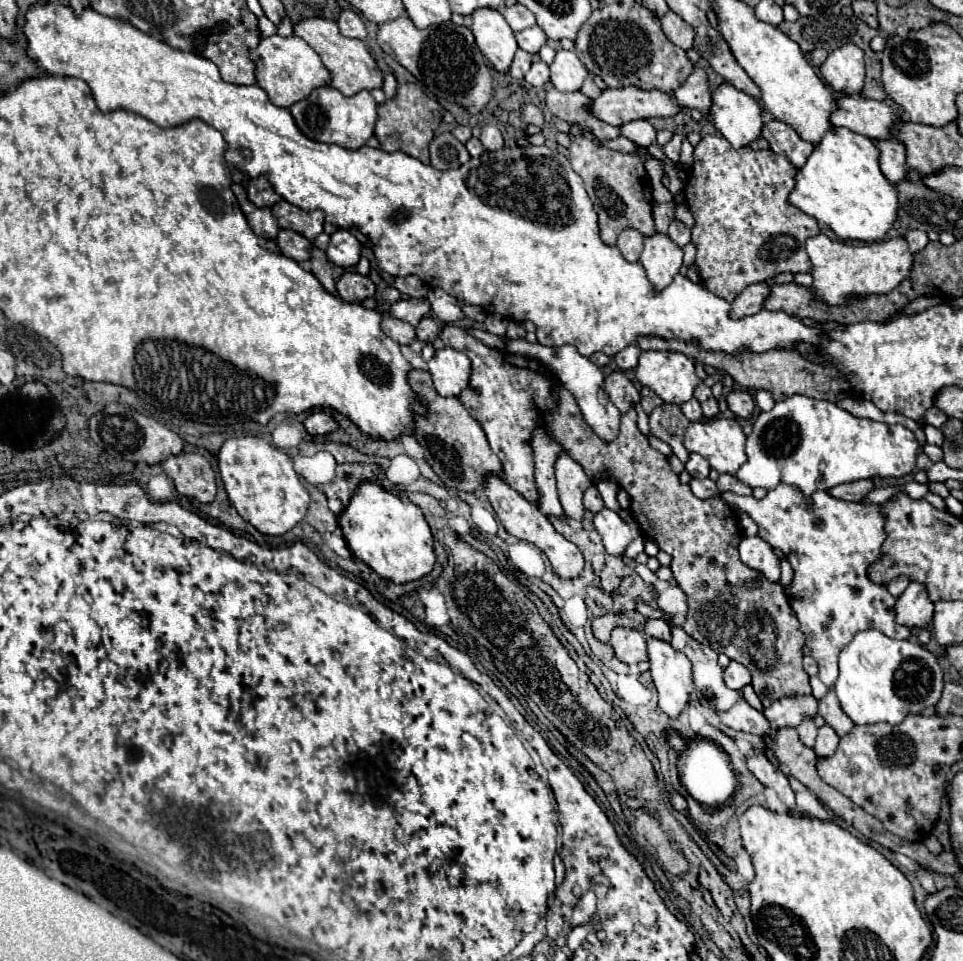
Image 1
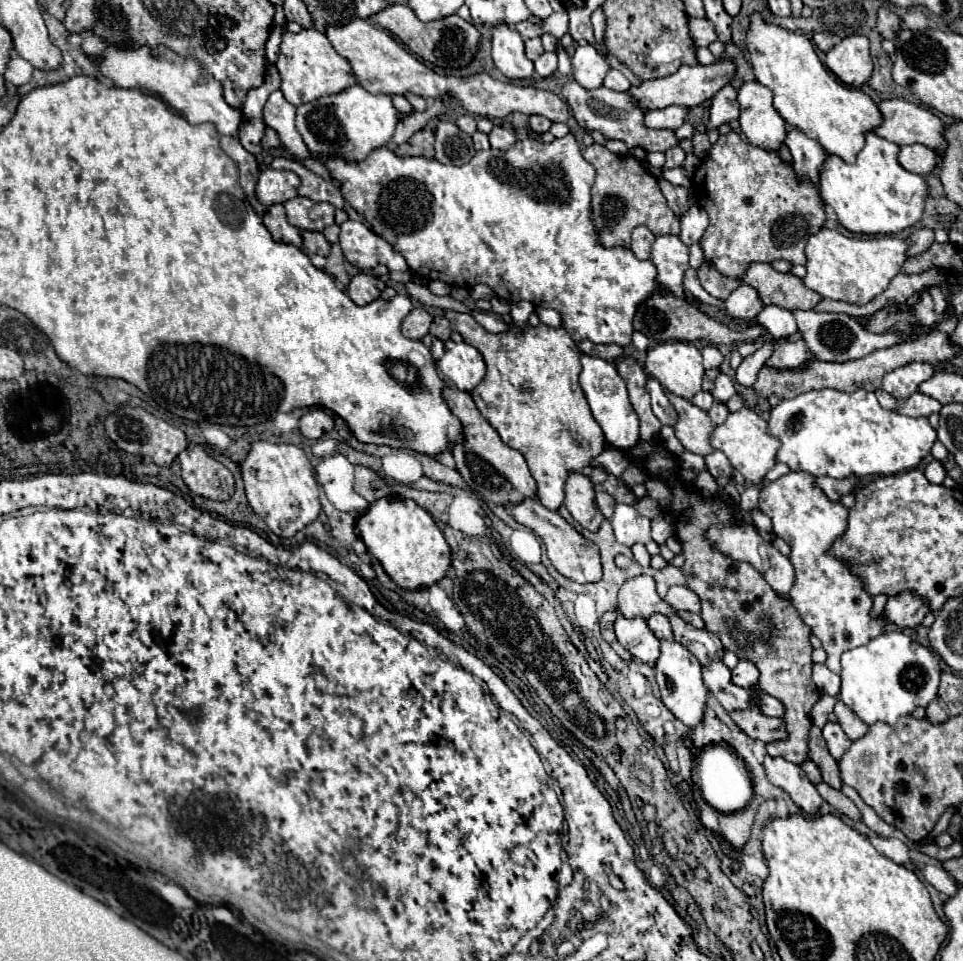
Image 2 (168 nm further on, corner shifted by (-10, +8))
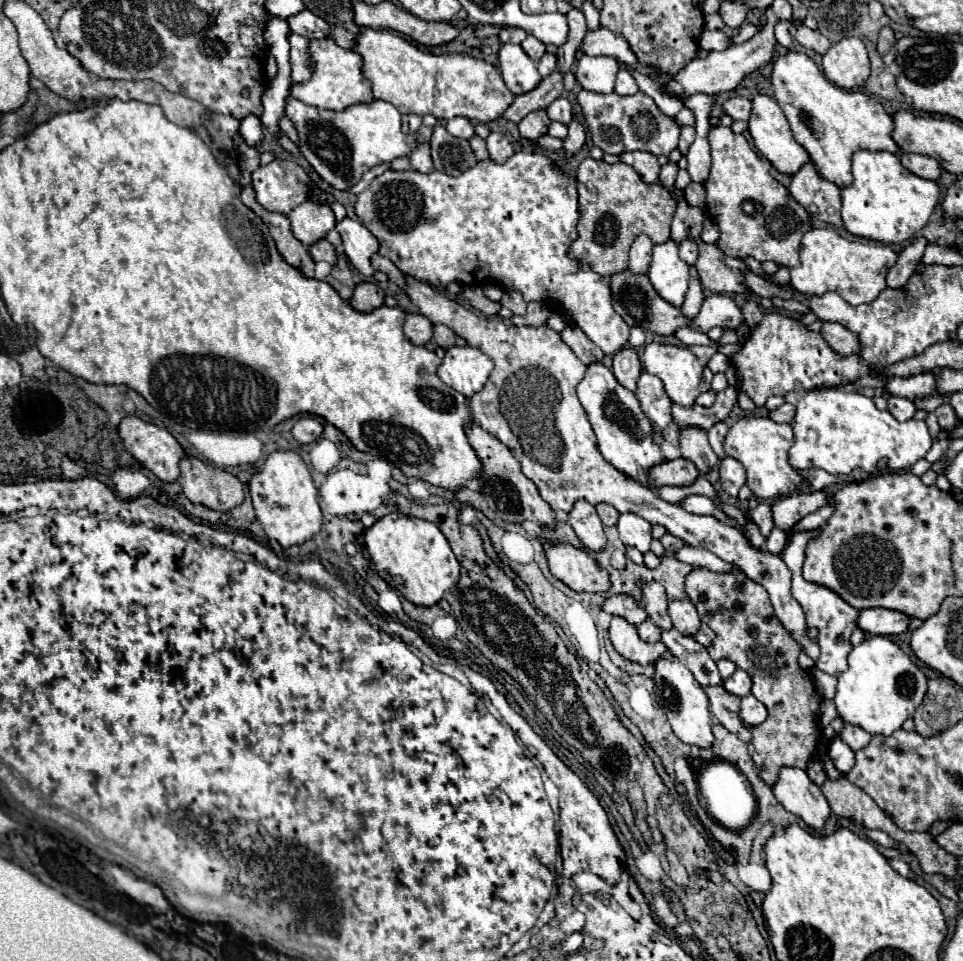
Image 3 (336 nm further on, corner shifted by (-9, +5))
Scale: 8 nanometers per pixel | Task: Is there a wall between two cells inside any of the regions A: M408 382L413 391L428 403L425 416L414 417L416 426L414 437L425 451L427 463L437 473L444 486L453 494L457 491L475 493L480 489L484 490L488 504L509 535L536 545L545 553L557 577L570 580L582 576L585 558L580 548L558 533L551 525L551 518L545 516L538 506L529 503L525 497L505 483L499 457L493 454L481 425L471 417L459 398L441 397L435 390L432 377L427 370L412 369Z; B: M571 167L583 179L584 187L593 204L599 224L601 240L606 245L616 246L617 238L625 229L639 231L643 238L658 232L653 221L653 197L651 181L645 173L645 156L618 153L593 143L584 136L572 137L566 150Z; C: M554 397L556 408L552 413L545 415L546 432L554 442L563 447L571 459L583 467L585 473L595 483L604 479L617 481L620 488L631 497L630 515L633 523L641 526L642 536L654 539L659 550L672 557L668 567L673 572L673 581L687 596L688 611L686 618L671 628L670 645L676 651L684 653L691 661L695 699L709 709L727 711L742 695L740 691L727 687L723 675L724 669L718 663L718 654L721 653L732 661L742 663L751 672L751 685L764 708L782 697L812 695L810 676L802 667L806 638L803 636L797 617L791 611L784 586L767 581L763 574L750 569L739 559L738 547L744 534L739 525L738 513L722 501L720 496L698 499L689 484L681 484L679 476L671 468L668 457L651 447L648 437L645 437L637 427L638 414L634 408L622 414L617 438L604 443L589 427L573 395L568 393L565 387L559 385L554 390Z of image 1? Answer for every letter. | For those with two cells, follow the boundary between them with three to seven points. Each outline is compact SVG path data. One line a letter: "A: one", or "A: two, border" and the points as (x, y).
A: two, border (502, 477), (495, 474), (490, 475), (483, 483), (484, 489)
B: one
C: two, border (680, 623), (681, 627), (690, 636), (705, 646), (710, 647), (717, 654)

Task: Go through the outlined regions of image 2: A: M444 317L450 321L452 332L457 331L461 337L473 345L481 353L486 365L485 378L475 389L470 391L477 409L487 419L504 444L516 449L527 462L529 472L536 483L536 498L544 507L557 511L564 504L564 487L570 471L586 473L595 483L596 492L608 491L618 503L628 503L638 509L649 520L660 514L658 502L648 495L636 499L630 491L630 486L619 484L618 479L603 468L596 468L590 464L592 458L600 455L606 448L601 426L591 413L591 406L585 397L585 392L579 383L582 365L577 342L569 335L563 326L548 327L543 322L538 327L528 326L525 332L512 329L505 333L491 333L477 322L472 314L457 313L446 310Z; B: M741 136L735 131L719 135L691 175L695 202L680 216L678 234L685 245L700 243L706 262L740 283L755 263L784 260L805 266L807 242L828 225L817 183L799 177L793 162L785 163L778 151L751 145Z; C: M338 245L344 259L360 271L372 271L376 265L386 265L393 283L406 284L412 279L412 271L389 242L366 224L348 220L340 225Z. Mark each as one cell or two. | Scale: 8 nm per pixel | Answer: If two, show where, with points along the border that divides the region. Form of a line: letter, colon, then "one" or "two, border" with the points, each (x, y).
A: one
B: two, border (694, 204), (698, 204), (704, 210), (708, 219), (708, 224), (698, 242)
C: one

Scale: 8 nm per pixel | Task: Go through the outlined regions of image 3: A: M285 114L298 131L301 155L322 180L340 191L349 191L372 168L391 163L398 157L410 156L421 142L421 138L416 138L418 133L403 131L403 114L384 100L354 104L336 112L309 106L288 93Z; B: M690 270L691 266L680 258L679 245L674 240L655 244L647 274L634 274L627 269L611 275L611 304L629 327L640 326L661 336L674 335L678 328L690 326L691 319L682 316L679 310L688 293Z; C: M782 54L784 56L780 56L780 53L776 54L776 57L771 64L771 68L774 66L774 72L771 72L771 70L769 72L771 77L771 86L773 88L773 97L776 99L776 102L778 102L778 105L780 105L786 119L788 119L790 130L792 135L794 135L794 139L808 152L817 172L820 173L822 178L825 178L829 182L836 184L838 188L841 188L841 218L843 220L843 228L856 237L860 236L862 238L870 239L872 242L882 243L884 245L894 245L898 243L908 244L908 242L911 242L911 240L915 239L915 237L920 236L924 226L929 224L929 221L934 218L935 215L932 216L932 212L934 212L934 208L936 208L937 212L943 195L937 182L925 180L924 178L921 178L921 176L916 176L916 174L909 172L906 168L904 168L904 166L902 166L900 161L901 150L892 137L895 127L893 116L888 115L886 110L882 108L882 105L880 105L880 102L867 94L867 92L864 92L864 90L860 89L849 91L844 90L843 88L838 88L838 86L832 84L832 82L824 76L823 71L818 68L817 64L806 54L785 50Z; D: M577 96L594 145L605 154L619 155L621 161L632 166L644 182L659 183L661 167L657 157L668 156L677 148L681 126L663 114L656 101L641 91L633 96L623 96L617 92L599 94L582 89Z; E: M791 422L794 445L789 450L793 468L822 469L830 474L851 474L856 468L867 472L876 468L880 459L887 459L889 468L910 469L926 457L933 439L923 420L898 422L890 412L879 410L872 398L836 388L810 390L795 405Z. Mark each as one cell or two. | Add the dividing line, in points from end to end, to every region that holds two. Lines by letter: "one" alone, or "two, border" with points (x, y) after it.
A: one
B: two, border (647, 274), (647, 278), (653, 288), (664, 299), (678, 307)
C: two, border (899, 154), (883, 150), (859, 149), (851, 158), (850, 170), (852, 180), (841, 189)
D: two, border (619, 155), (624, 151), (638, 150), (649, 151), (657, 156)
E: one

